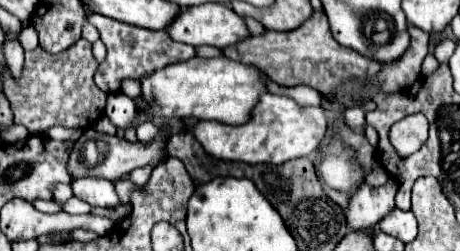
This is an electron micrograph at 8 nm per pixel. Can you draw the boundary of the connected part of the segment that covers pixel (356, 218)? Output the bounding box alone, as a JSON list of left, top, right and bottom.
[346,181,398,231]

